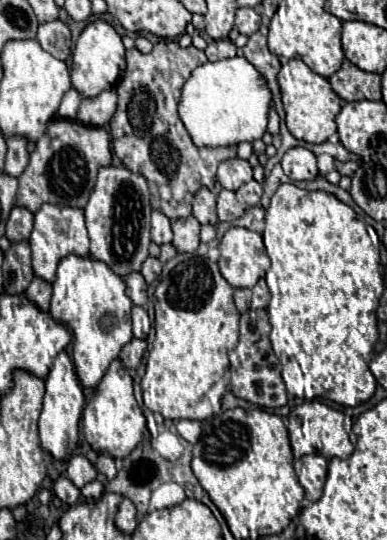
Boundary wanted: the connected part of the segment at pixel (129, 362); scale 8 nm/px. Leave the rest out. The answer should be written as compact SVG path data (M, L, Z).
M132 339L130 343L126 343L122 347L122 353L120 353L120 361L126 365L126 367L138 367L142 355L146 351L146 341L144 339Z

